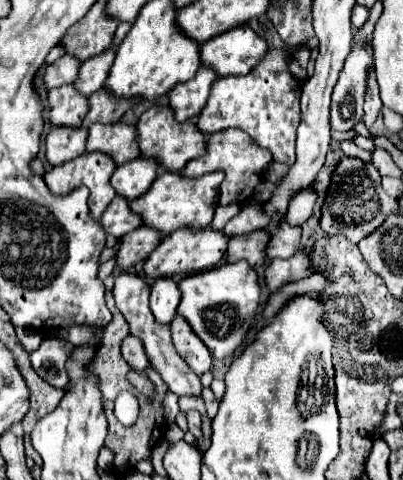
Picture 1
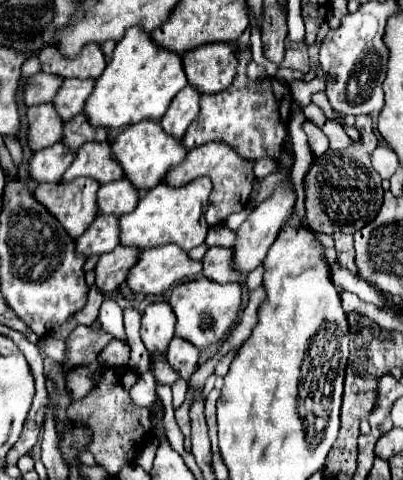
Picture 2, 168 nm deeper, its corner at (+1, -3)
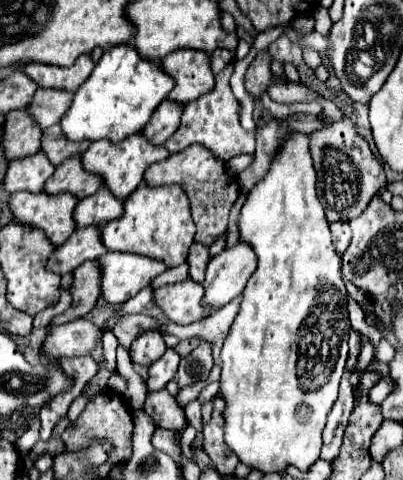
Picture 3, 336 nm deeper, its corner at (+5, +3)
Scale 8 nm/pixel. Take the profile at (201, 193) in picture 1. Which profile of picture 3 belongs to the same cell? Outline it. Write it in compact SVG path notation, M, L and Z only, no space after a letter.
M140 185L124 201L122 217L100 227L100 237L108 251L144 255L144 257L162 261L170 269L186 261L188 249L194 243L194 233L196 229L192 225L192 217L188 209L188 197L184 189L180 189L178 185L176 187Z

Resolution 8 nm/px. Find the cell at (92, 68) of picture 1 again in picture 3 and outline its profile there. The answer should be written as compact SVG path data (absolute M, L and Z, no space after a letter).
M38 89L28 103L26 111L32 115L32 119L42 127L50 127L54 123L60 123L60 117L64 109L72 103L72 93L60 93L58 89Z

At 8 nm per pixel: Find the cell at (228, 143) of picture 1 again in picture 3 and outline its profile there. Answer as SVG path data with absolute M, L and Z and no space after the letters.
M192 145L192 147L188 147L180 153L170 155L164 161L152 163L144 173L144 183L150 185L150 187L182 185L182 189L188 193L190 211L192 211L192 219L194 219L194 225L196 225L194 241L202 243L202 245L208 245L208 247L218 239L218 235L222 235L226 231L230 207L238 199L236 177L228 173L228 169L222 161L212 159L212 153L208 153L208 149L204 149L200 145Z

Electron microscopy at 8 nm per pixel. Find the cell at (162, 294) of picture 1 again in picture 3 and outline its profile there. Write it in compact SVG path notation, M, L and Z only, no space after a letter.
M146 331L132 343L130 361L142 367L150 367L156 359L164 355L164 351L166 351L166 343L162 339L162 333Z

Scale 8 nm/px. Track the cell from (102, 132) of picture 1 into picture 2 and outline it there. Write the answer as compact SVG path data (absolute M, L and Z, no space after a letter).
M88 141L76 151L76 159L66 169L62 179L72 181L76 177L92 177L98 183L110 183L124 177L124 171L112 157L112 147L108 141Z

